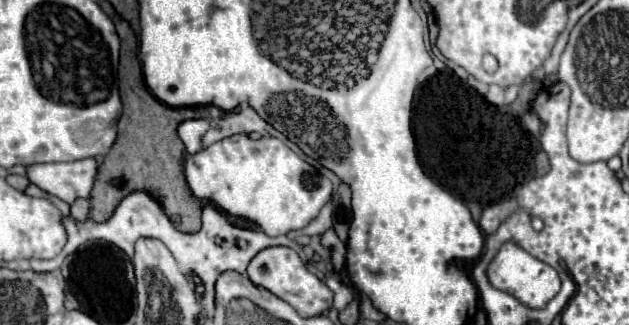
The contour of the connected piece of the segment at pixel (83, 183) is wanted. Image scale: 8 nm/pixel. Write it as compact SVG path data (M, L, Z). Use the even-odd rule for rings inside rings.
M92 157L74 163L38 163L26 165L26 177L46 193L66 203L74 203L80 197L90 197L96 167L98 163Z

